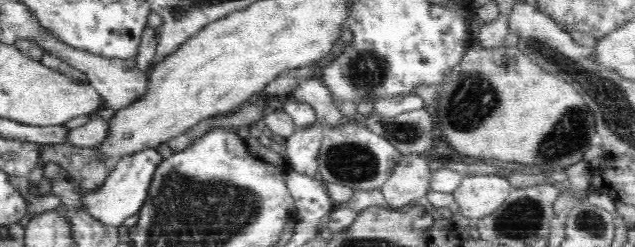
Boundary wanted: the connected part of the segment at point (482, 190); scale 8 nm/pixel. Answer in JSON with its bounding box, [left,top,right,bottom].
[451,175,513,219]

